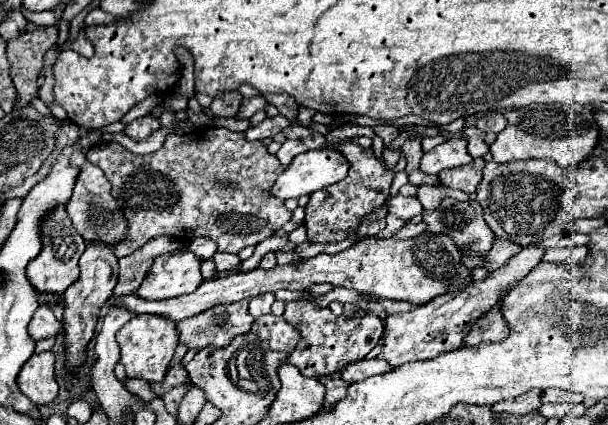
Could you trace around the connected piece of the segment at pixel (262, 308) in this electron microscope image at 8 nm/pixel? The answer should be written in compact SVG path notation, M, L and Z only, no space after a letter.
M257 295L257 297L251 299L251 303L249 303L249 313L251 313L255 319L261 317L261 315L265 315L265 313L271 313L273 301L275 301L273 295Z

